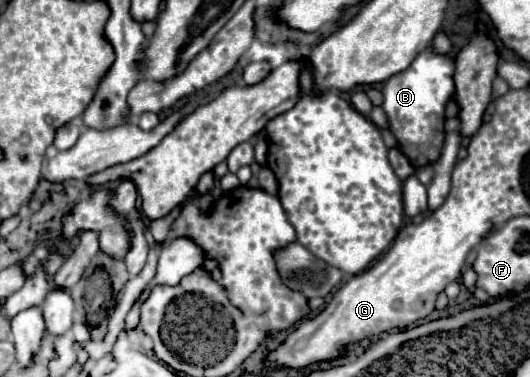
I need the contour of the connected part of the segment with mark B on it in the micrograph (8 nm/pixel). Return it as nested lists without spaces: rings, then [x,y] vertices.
[[[429,45],[417,61],[413,61],[405,71],[393,75],[383,85],[383,109],[389,117],[389,127],[399,139],[399,149],[407,155],[413,167],[431,165],[439,159],[445,139],[445,105],[455,95],[453,83],[455,61],[449,55],[439,55]]]

